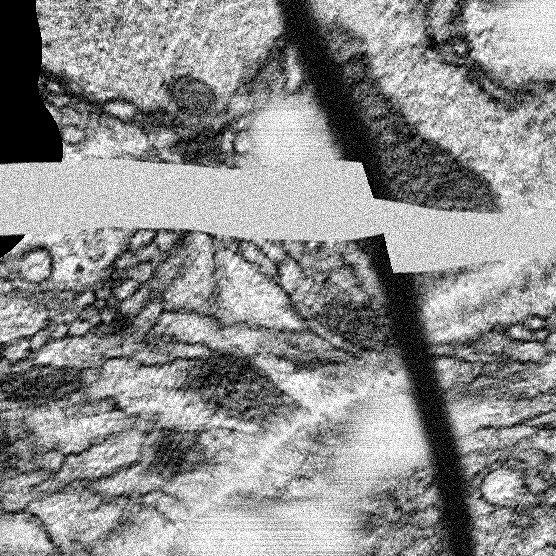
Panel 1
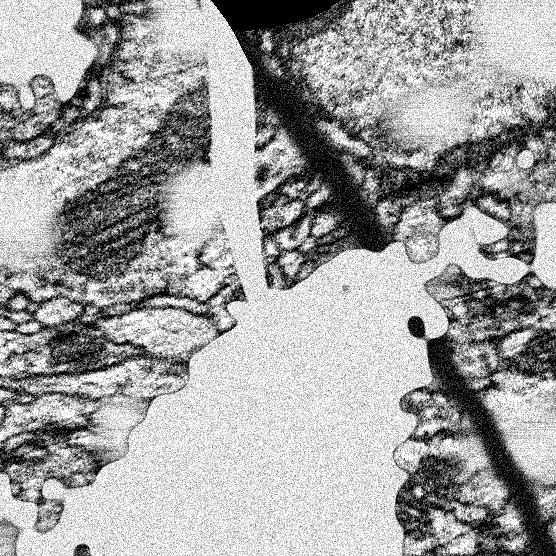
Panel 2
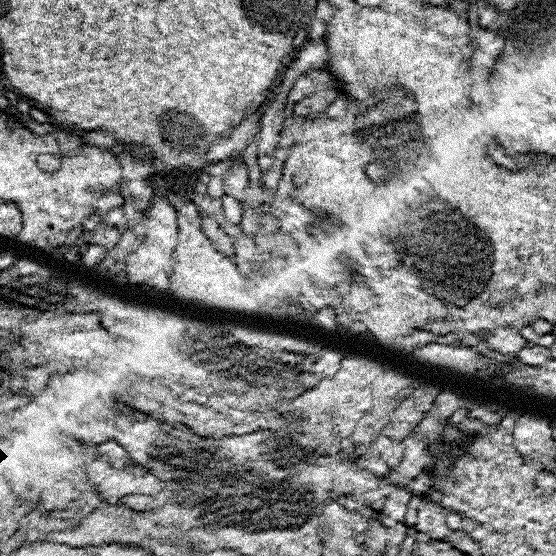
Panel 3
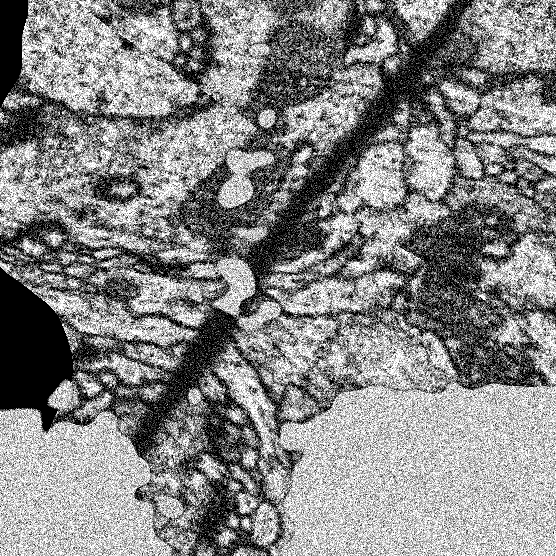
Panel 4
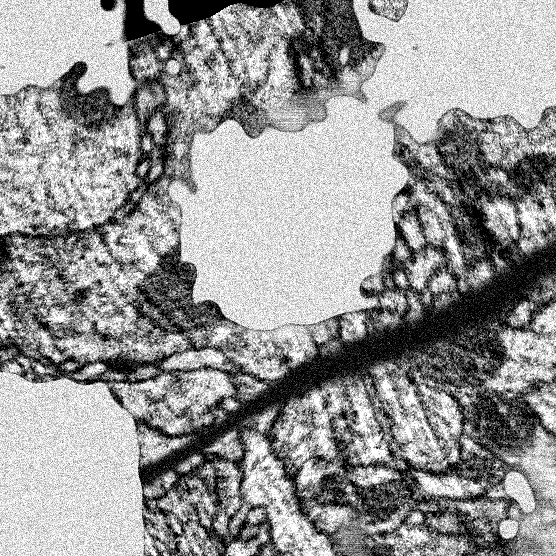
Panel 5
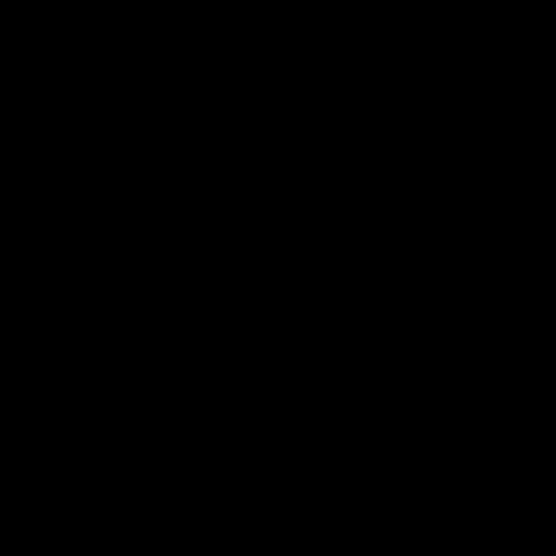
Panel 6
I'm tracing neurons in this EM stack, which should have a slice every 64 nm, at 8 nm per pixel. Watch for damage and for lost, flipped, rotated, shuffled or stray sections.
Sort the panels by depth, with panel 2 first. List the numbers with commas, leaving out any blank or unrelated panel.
2, 3, 1, 5, 4

